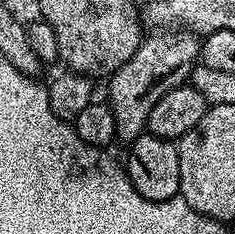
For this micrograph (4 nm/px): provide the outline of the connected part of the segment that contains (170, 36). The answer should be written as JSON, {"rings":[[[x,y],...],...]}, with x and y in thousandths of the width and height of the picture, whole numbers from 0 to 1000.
{"rings":[[[655,132],[609,154],[596,201],[528,286],[464,316],[468,419],[460,444],[494,509],[489,590],[506,607],[574,603],[621,564],[630,491],[647,491],[647,457],[681,440],[715,389],[753,363],[787,363],[813,342],[826,282],[851,261],[851,175],[804,132]]]}

